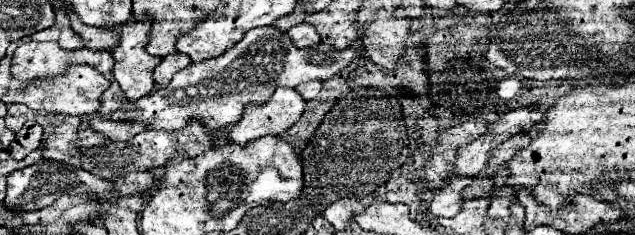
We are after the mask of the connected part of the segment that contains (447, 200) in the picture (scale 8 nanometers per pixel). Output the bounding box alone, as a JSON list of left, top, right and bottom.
[430,176,470,218]

